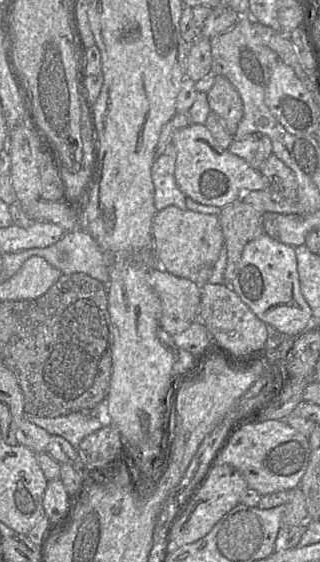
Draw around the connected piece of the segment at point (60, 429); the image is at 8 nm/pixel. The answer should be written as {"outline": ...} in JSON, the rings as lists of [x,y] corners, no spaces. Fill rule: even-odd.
{"outline":[[[107,398],[87,412],[73,412],[59,417],[37,417],[24,412],[24,418],[46,430],[50,435],[66,439],[75,449],[88,435],[112,424]]]}

